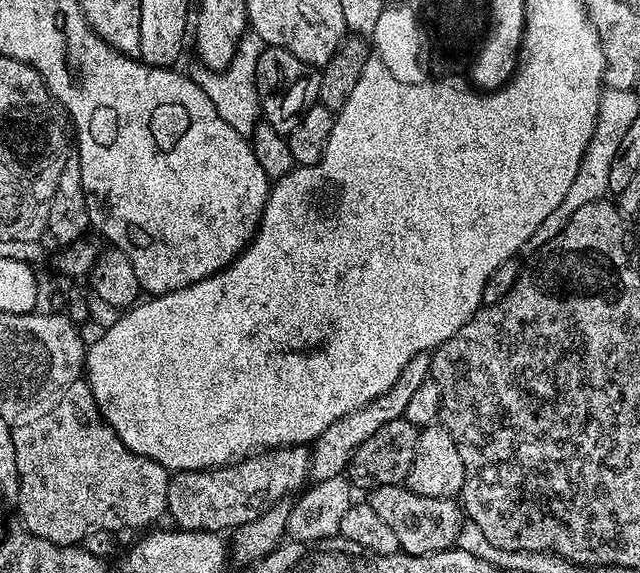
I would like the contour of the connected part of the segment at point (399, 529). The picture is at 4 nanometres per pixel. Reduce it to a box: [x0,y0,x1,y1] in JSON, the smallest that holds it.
[367,485,463,555]

